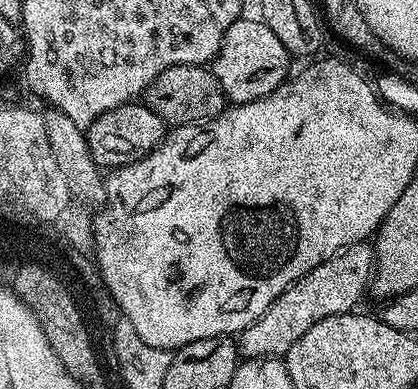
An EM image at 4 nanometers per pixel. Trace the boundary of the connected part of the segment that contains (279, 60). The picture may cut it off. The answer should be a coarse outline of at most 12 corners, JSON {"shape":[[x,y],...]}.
{"shape":[[247,16],[210,63],[233,103],[284,85],[288,49]]}

